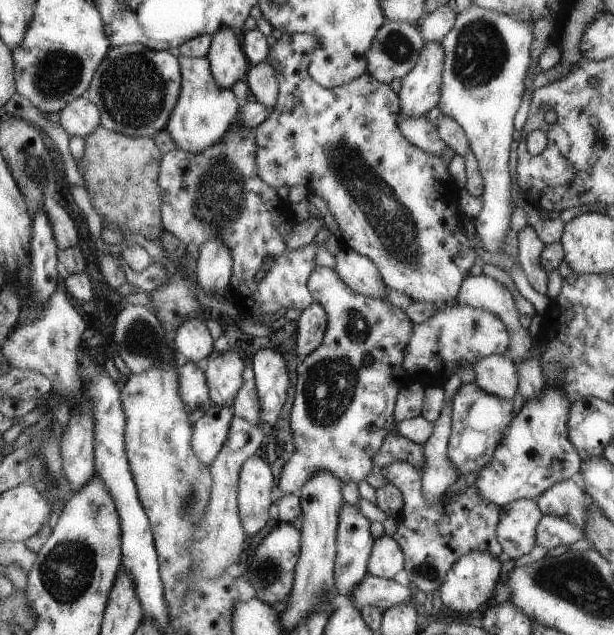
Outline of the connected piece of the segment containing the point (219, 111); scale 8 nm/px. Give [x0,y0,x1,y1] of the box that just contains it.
[167,50,241,154]

